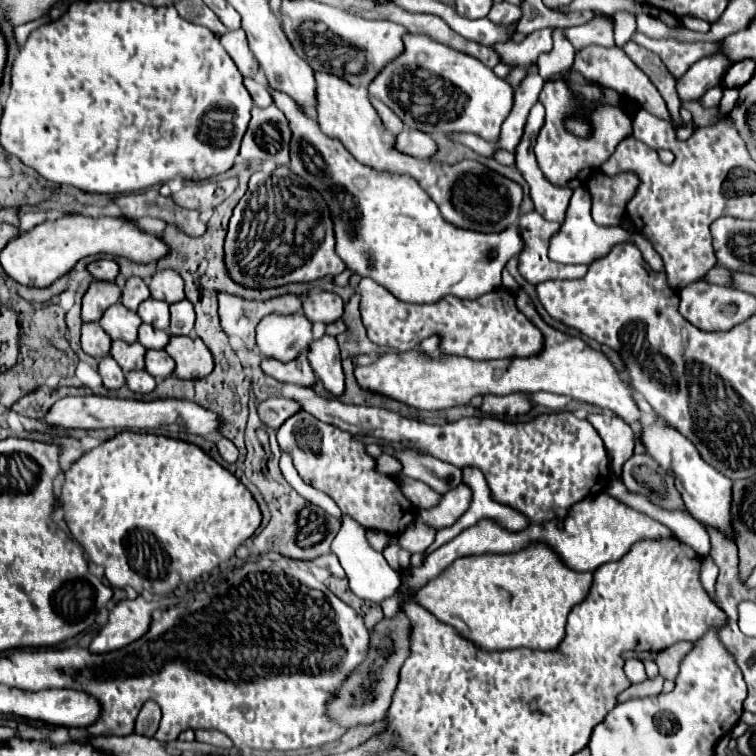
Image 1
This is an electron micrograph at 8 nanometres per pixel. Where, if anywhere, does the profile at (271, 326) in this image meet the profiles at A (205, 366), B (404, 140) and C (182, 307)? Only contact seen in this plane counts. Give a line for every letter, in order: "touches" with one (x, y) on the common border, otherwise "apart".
A: apart
B: apart
C: apart

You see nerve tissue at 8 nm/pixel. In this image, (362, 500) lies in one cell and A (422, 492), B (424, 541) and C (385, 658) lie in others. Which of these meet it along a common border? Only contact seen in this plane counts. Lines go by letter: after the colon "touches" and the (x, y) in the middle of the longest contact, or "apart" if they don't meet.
A: touches (402, 493)
B: touches (406, 527)
C: apart

